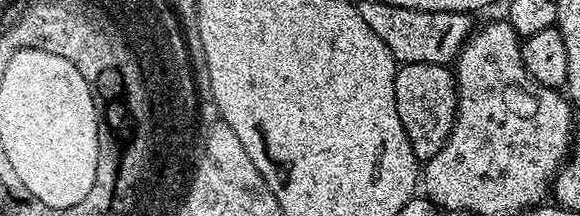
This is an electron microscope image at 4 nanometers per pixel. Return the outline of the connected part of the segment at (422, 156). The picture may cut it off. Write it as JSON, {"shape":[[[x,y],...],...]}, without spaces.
{"shape":[[[404,63],[395,70],[394,88],[396,89],[396,113],[400,117],[400,125],[404,125],[404,133],[412,145],[414,155],[419,161],[430,159],[442,148],[444,141],[454,128],[454,115],[458,111],[458,88],[456,75],[449,66],[440,63]]]}

